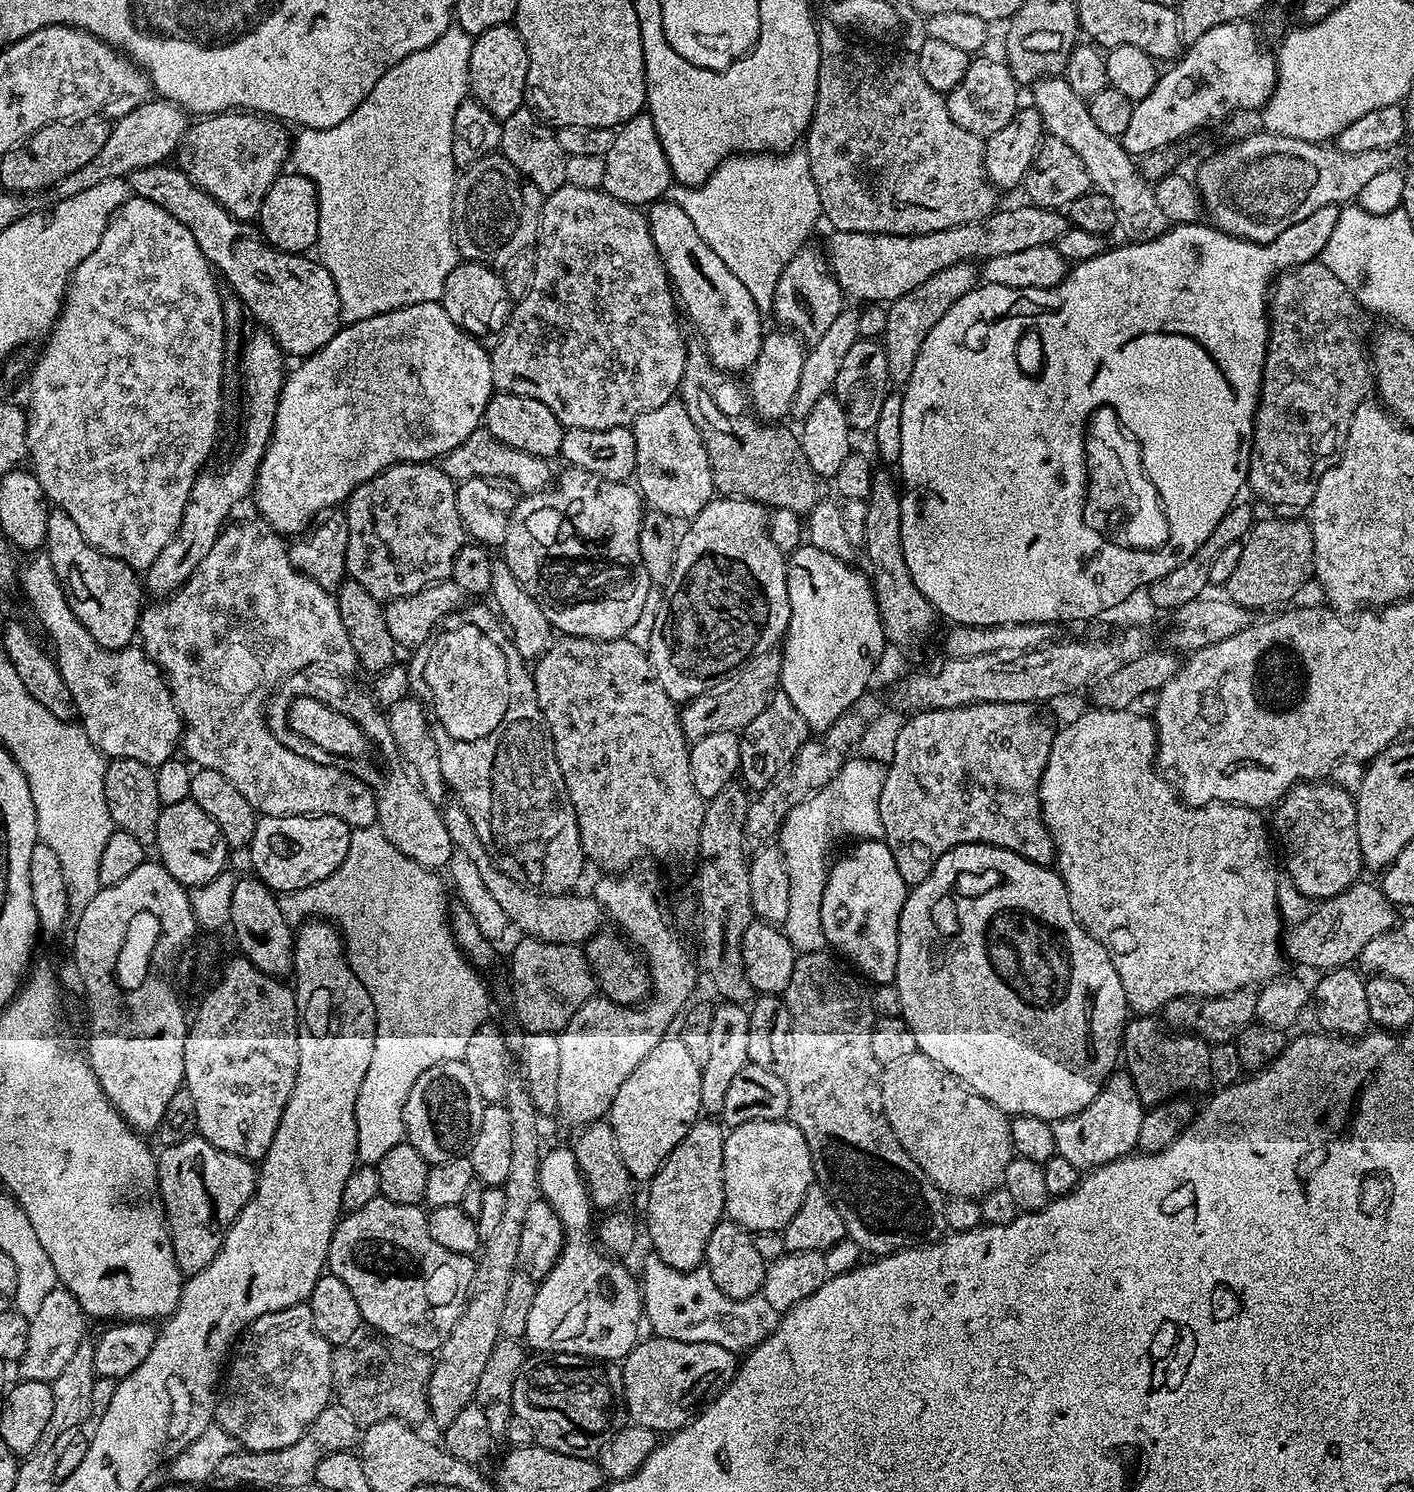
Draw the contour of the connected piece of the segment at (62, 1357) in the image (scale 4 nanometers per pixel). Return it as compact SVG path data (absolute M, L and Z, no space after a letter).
M58 1286L50 1290L50 1294L42 1301L38 1314L34 1314L28 1321L28 1337L26 1338L26 1354L18 1362L20 1380L43 1380L51 1382L62 1374L62 1370L70 1358L74 1358L74 1350L85 1343L84 1323L86 1317L78 1298L70 1294L70 1290Z

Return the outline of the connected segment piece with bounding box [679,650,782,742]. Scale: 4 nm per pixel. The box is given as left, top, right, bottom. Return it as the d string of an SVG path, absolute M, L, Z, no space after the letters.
M773 650L758 654L753 660L745 660L735 672L724 677L710 690L703 692L698 698L687 701L679 709L680 725L689 741L701 740L706 734L714 734L718 730L739 733L766 706L780 688L782 674L781 653Z

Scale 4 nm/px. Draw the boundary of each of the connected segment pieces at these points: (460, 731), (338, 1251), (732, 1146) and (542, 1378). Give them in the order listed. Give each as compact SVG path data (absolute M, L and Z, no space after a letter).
M461 607L447 617L450 627L435 633L424 660L424 684L432 691L431 709L440 712L449 732L457 737L489 733L504 713L510 697L509 667L500 649L501 641L487 636L479 624L494 616L493 609Z
M379 1195L374 1202L366 1202L362 1210L341 1215L328 1247L327 1271L346 1282L354 1302L358 1302L361 1321L369 1329L388 1336L419 1352L435 1353L454 1330L454 1322L464 1309L468 1291L474 1278L476 1260L472 1256L454 1254L446 1246L438 1246L430 1238L428 1212L415 1204L390 1202Z
M787 1119L774 1122L742 1122L742 1126L728 1128L724 1137L724 1210L727 1219L741 1224L749 1232L780 1232L798 1214L806 1190L813 1187L812 1155L802 1130Z
M536 1354L525 1359L514 1382L512 1410L517 1421L521 1420L536 1435L535 1443L559 1454L576 1455L591 1460L629 1423L628 1407L624 1405L622 1371L615 1363L597 1362L583 1356L563 1354Z

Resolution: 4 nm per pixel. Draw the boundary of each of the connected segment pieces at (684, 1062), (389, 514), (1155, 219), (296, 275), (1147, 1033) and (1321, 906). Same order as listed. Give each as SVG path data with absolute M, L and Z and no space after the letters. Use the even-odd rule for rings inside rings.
M666 1038L634 1066L634 1074L614 1094L610 1123L618 1154L626 1170L637 1180L651 1181L668 1155L686 1138L700 1111L700 1069L679 1038Z
M432 462L394 464L385 468L374 479L352 491L346 501L346 515L350 526L346 573L381 602L418 594L418 590L449 579L455 558L466 543L464 524L460 521L456 505L456 484L446 475L443 467Z
M1062 76L1037 80L1032 91L1032 104L1043 119L1045 131L1061 139L1082 159L1093 187L1110 198L1116 211L1116 228L1124 231L1123 239L1128 242L1153 240L1168 231L1170 225L1166 214L1162 214L1162 209L1158 207L1158 198L1154 198L1153 185L1141 176L1137 161L1123 149L1119 139L1103 134L1095 125L1085 99L1074 94L1068 81Z
M165 162L133 172L127 177L131 195L140 196L146 202L154 202L159 208L166 209L174 218L178 218L178 222L182 222L182 226L190 230L190 234L194 234L194 242L198 242L209 264L219 273L222 280L224 275L225 282L232 287L229 289L244 303L251 319L253 316L260 323L257 325L272 337L281 352L289 357L303 358L326 346L326 342L330 342L330 338L334 338L340 331L342 317L334 278L330 278L330 272L320 264L319 259L308 254L279 252L277 248L271 248L265 244L264 237L251 223L234 220L215 198L206 194L188 177L187 172L176 166L171 168L170 165L171 163Z
M1144 1014L1129 1019L1124 1026L1122 1064L1138 1090L1138 1098L1145 1106L1161 1104L1173 1096L1193 1094L1199 1088L1209 1087L1212 1078L1210 1045L1201 1036L1183 1030L1165 1030L1161 1021L1157 1020Z
M1357 882L1328 900L1321 900L1313 907L1310 918L1291 925L1292 933L1282 940L1287 955L1308 968L1331 970L1359 961L1362 950L1376 936L1386 934L1398 923L1397 905L1386 898L1383 887ZM1353 960L1353 961L1352 961Z

